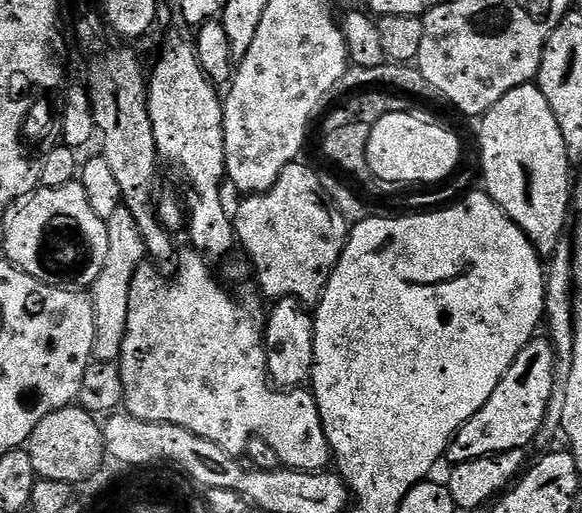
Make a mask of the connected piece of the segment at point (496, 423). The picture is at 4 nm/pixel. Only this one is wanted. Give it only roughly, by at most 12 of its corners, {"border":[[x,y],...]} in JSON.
{"border":[[535,337],[449,442],[456,465],[528,448],[559,387]]}

